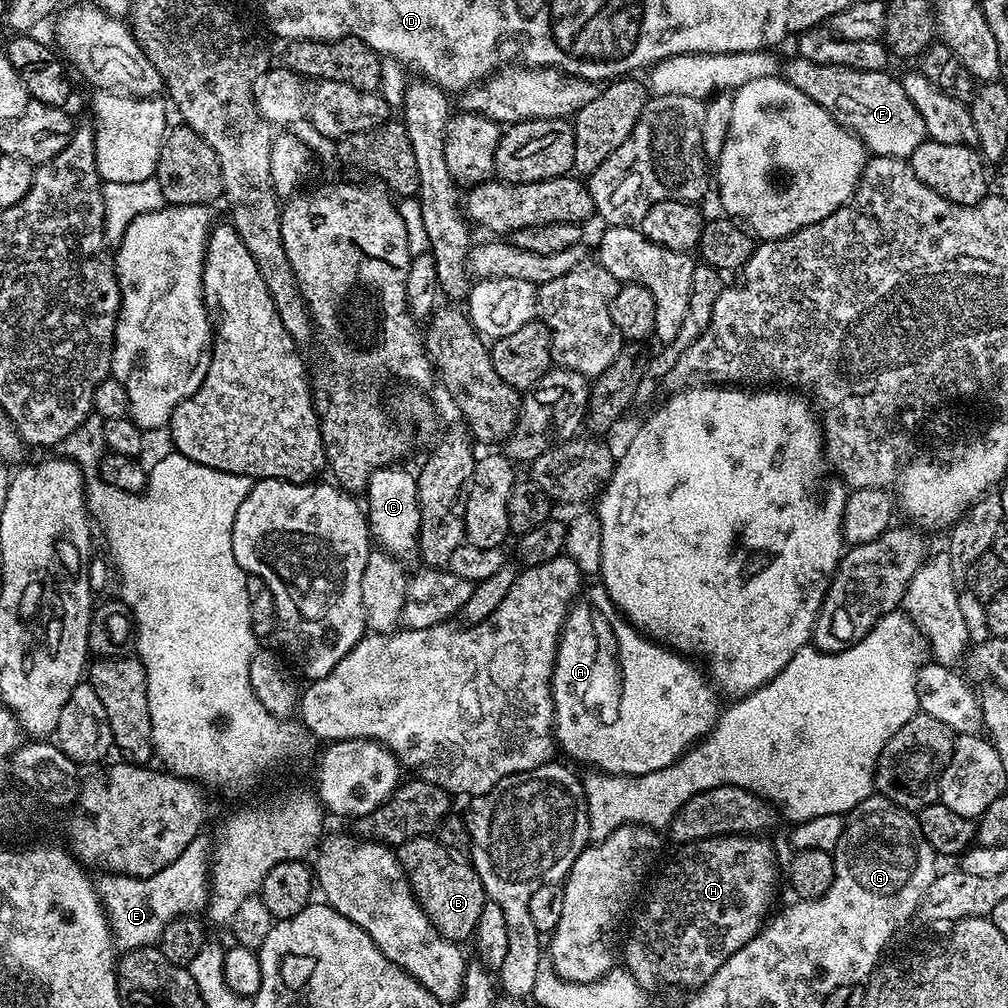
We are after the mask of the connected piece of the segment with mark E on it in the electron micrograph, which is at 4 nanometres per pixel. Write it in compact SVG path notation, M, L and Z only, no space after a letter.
M197 838L170 862L158 874L153 876L117 876L108 874L103 877L104 881L98 884L98 899L104 911L114 944L117 949L127 950L130 948L147 948L159 941L162 930L170 921L177 918L187 917L192 914L196 907L203 905L206 900L206 869L210 864L210 848L203 844L203 839Z

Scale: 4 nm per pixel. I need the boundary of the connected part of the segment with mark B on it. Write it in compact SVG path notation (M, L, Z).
M428 834L413 836L399 845L399 867L428 921L448 940L471 941L478 926L478 917L482 915L482 906L486 903L484 887L471 859L461 858L439 839L432 837L431 840L430 837Z

